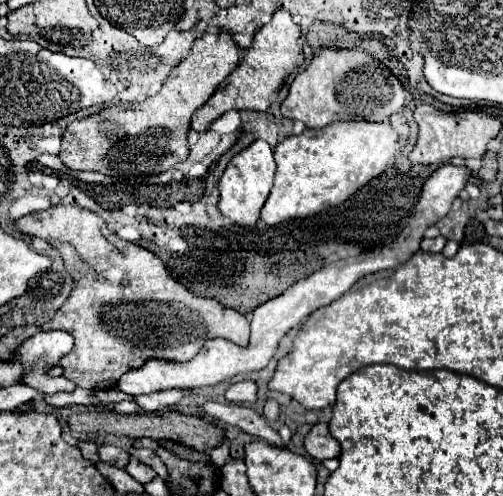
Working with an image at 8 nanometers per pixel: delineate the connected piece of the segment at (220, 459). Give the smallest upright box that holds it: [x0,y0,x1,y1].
[210,438,230,468]

